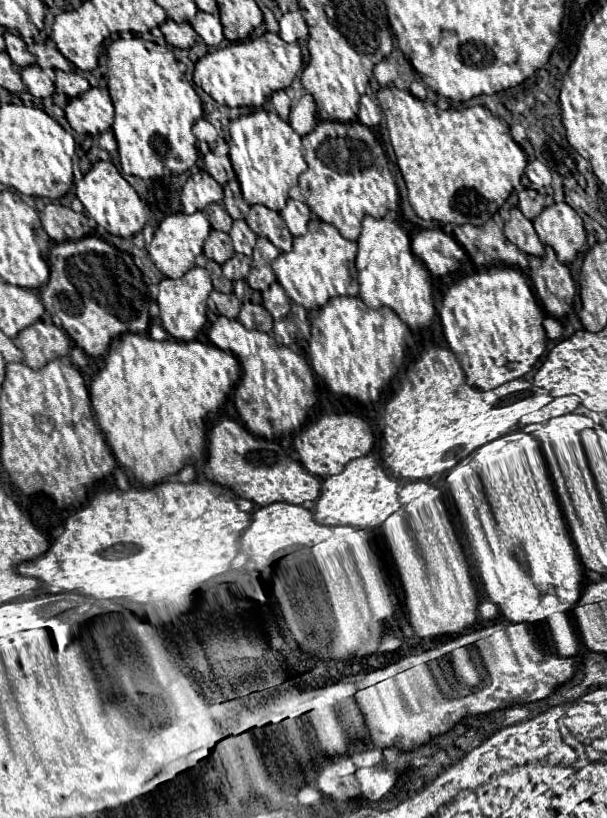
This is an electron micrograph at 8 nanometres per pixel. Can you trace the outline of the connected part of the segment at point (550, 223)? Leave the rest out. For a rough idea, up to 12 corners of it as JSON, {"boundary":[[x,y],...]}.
{"boundary":[[565,202],[533,220],[539,240],[563,264],[587,240],[581,216]]}

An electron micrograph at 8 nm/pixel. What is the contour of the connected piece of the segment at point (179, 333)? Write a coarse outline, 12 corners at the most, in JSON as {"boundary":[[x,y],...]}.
{"boundary":[[205,268],[159,282],[159,318],[177,340],[195,340],[213,290]]}

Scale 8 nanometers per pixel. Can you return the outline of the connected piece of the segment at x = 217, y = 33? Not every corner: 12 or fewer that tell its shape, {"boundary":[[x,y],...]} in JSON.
{"boundary":[[197,12],[191,22],[195,32],[211,48],[223,40],[221,20],[207,12]]}

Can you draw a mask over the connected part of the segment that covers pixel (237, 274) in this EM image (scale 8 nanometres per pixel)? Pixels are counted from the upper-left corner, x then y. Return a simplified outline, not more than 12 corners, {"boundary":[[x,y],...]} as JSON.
{"boundary":[[235,254],[223,264],[223,274],[231,282],[245,280],[251,258]]}

